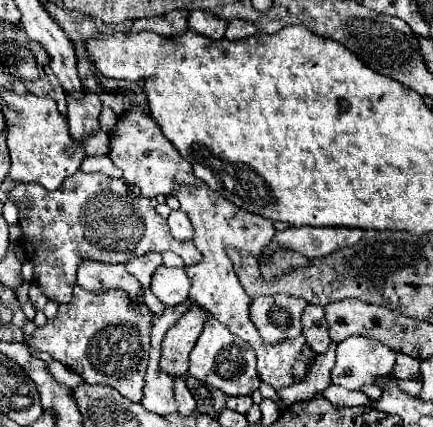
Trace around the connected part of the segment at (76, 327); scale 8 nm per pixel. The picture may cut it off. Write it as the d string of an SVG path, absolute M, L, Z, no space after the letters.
M74 286L72 302L58 306L58 316L36 330L36 338L26 338L26 344L52 354L70 370L78 372L88 384L108 384L124 398L140 402L144 392L144 374L148 368L152 314L146 306L132 306L120 290L108 294L92 294Z

